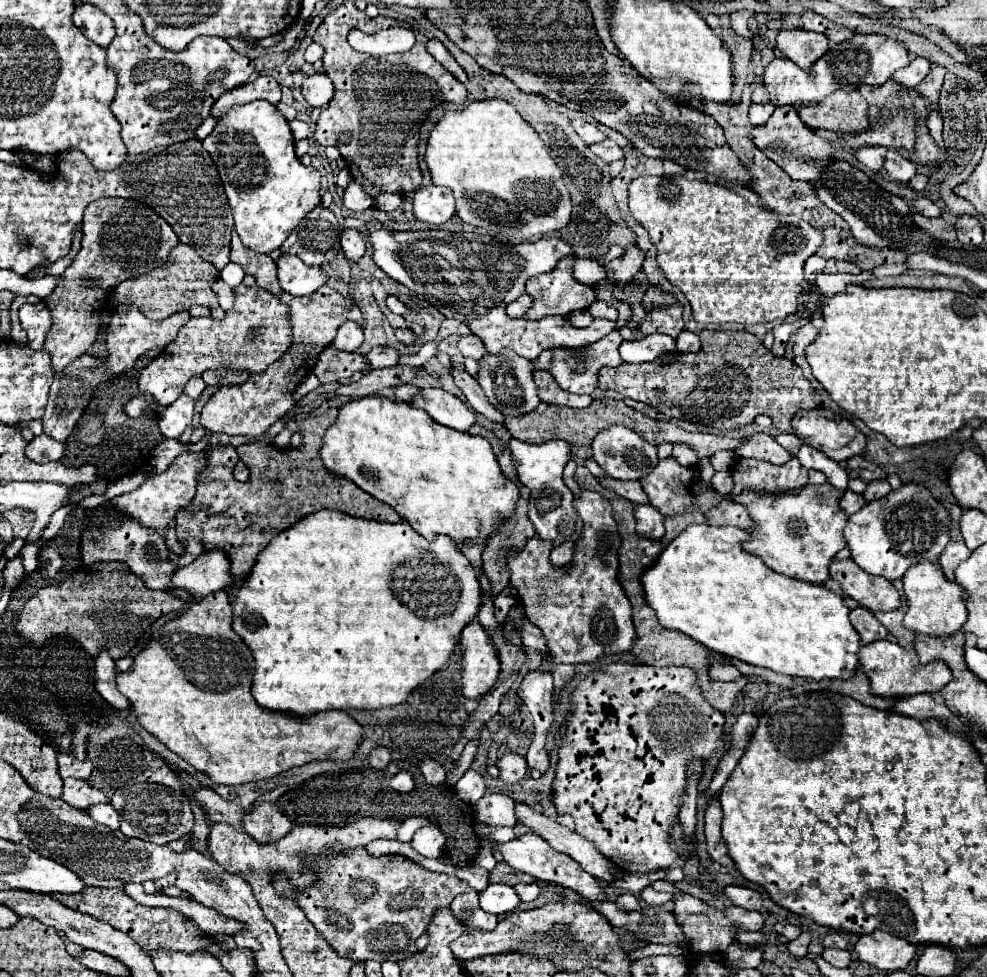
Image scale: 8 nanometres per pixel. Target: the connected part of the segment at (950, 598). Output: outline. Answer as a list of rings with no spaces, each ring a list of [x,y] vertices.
[[[918,563],[906,571],[902,577],[904,583],[904,595],[908,603],[908,611],[904,617],[904,627],[912,629],[916,633],[928,633],[928,635],[950,635],[962,629],[962,625],[968,619],[968,609],[966,609],[966,591],[954,583],[948,581],[946,575],[942,573],[942,567],[938,563]]]

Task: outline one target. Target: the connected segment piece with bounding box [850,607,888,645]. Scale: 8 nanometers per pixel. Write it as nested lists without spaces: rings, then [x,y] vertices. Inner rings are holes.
[[[862,607],[854,609],[850,613],[850,621],[852,621],[854,629],[860,633],[862,645],[868,645],[868,643],[878,641],[878,639],[886,639],[886,635],[888,635],[886,627],[868,609],[862,609]]]

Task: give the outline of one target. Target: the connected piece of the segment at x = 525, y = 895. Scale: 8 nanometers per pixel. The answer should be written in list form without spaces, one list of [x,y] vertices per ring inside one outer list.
[[[534,883],[534,885],[514,885],[514,889],[518,891],[518,897],[522,901],[534,901],[540,893],[540,887]]]

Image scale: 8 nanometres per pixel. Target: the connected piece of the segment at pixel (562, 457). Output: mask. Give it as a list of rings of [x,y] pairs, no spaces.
[[[512,439],[510,441],[510,451],[512,451],[512,459],[516,463],[516,471],[518,471],[520,481],[530,489],[530,511],[528,511],[528,515],[530,515],[534,527],[536,527],[536,533],[540,535],[540,539],[550,541],[554,547],[562,545],[566,541],[566,537],[562,537],[556,531],[558,521],[568,517],[574,523],[582,523],[578,519],[578,513],[576,513],[574,505],[572,505],[572,501],[574,501],[572,491],[562,481],[562,471],[566,467],[568,459],[570,459],[568,443],[548,441],[548,443],[542,443],[542,445],[530,445],[530,443]]]

